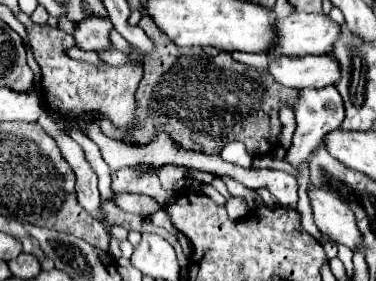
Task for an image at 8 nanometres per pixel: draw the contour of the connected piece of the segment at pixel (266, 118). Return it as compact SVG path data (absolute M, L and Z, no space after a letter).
M144 16L144 32L154 40L156 48L144 60L144 78L140 80L136 92L138 126L134 130L136 136L132 136L136 142L144 146L146 142L150 142L156 130L166 130L184 148L200 150L206 154L218 154L220 148L232 140L244 142L248 154L268 154L280 144L280 102L294 106L296 94L300 94L300 90L288 90L286 86L272 82L272 74L268 74L266 70L256 70L252 66L236 62L230 58L230 54L206 56L200 48L180 48L166 34L160 34L160 30L156 30L156 24L148 16Z

